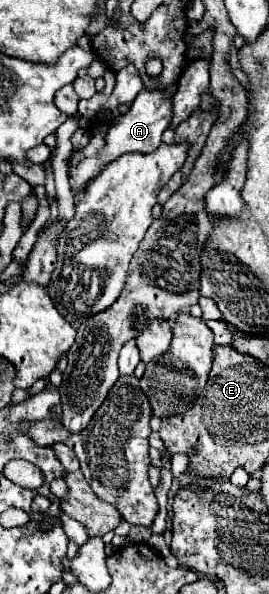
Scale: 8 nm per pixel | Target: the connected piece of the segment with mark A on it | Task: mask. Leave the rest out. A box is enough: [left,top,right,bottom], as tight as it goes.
[68,88,172,190]

